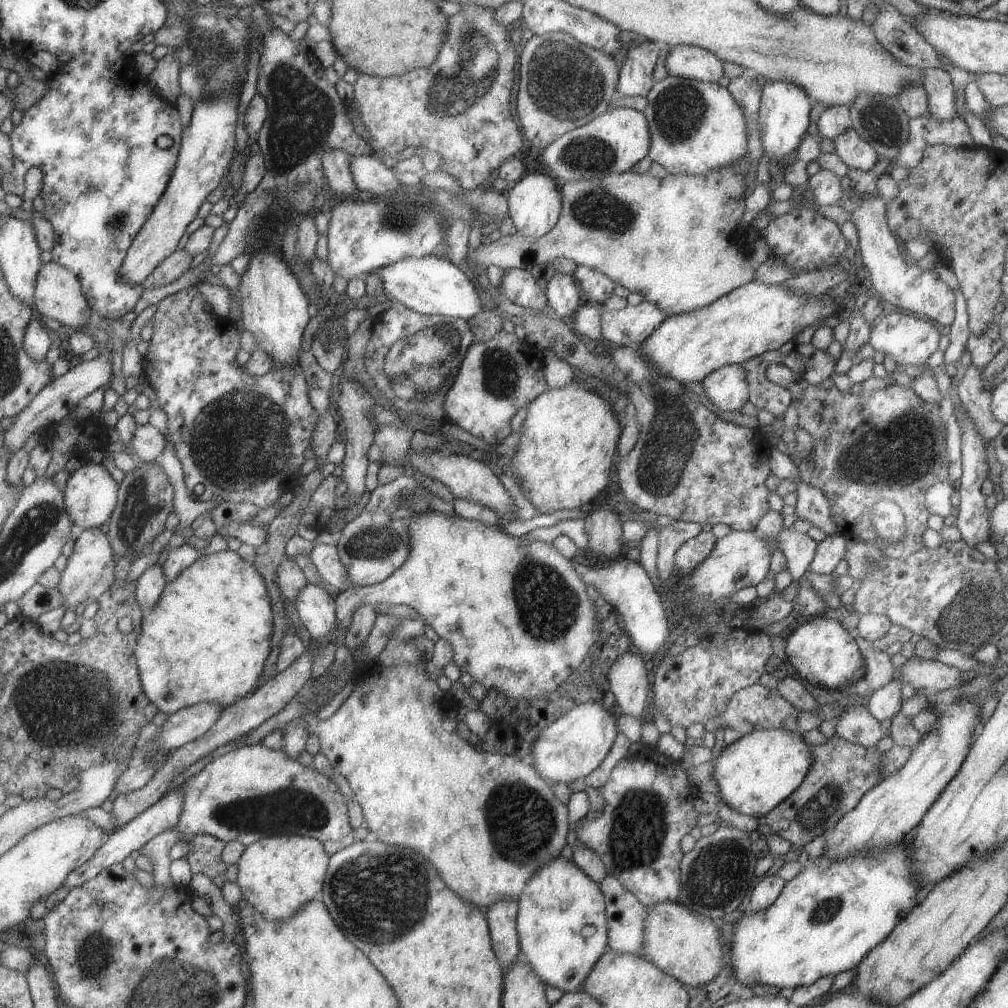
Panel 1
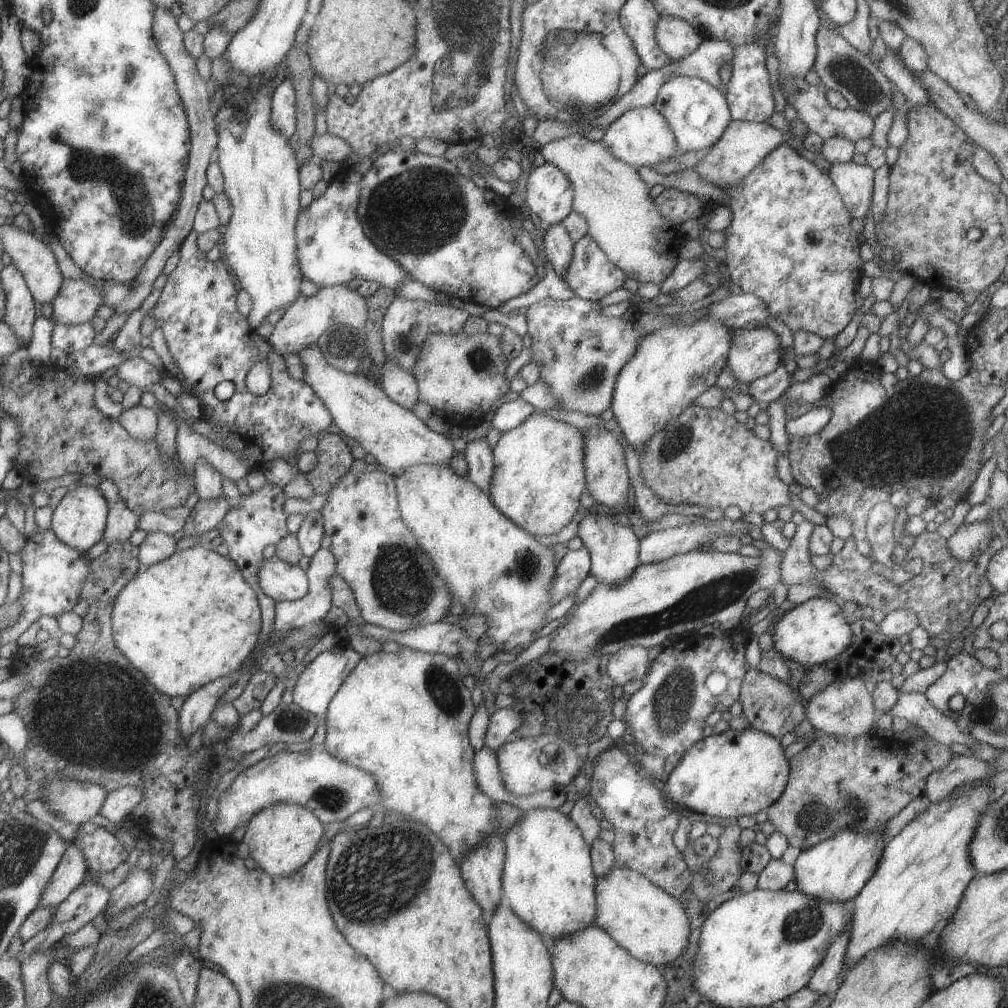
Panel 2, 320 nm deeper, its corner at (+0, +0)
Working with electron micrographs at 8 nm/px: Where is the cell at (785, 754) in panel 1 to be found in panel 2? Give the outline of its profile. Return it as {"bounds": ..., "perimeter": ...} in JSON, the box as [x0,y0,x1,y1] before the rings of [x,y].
{"bounds":[665,729,788,821],"perimeter":[[[727,729],[694,742],[680,755],[680,761],[665,779],[665,796],[693,813],[719,816],[731,821],[756,814],[779,798],[788,775],[788,758],[779,740],[755,730]]]}

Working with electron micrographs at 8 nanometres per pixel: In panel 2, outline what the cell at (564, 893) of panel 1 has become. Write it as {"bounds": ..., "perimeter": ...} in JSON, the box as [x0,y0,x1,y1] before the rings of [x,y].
{"bounds":[501,808,596,939],"perimeter":[[[534,808],[522,811],[519,820],[504,834],[504,861],[501,873],[502,898],[501,900],[508,904],[508,907],[523,921],[526,925],[534,928],[539,934],[547,934],[550,939],[566,937],[566,934],[576,933],[576,930],[584,929],[593,924],[595,916],[594,886],[596,876],[592,871],[592,862],[590,859],[590,846],[585,842],[581,831],[575,826],[575,823],[568,815],[562,814],[558,809]]]}

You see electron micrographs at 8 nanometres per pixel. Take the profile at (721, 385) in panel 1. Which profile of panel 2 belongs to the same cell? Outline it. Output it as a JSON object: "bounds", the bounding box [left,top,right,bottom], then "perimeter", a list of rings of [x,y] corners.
{"bounds":[726,324,780,386],"perimeter":[[[766,324],[746,330],[734,329],[726,366],[736,381],[747,386],[752,380],[772,373],[780,363],[779,337]]]}

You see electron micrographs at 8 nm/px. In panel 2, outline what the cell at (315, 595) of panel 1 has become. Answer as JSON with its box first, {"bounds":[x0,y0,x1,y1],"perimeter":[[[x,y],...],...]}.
{"bounds":[256,555,308,603],"perimeter":[[[275,555],[261,558],[256,577],[265,596],[276,603],[300,599],[308,591],[308,578],[299,565],[290,565]]]}

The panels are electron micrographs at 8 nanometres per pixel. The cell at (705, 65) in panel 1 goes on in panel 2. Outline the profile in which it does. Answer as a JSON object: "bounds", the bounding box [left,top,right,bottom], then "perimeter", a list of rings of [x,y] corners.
{"bounds":[654,15,703,60],"perimeter":[[[669,15],[658,18],[654,26],[654,35],[659,48],[670,60],[685,58],[703,39],[688,22]]]}

